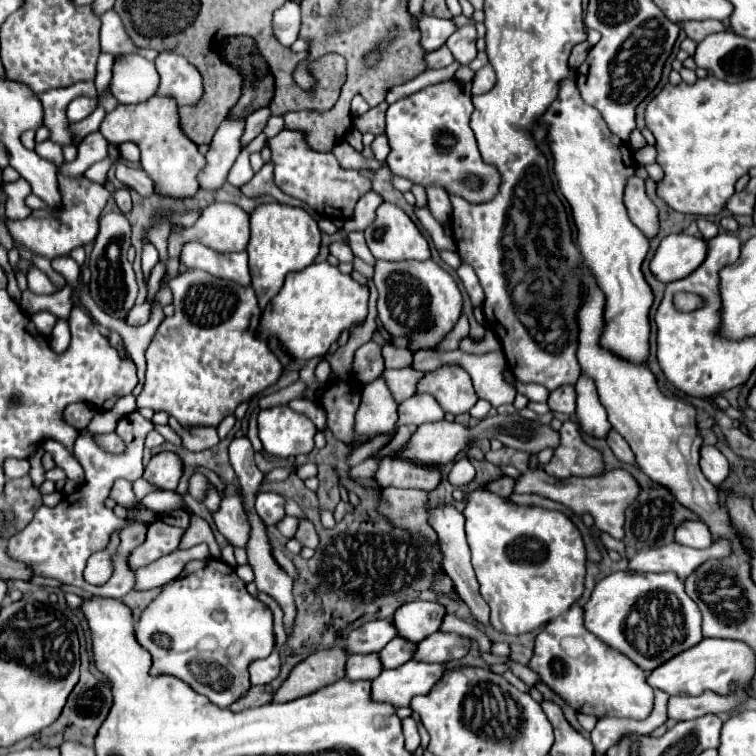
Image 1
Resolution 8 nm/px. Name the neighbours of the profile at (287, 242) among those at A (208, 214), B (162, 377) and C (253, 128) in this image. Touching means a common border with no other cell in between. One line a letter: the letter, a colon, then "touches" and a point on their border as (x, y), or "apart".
A: touches (250, 231)
B: touches (256, 296)
C: apart

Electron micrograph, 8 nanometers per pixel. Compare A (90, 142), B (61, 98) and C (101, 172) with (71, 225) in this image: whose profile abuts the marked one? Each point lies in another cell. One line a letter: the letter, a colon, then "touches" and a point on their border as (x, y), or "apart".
A: touches (67, 174)
B: touches (55, 142)
C: touches (92, 180)

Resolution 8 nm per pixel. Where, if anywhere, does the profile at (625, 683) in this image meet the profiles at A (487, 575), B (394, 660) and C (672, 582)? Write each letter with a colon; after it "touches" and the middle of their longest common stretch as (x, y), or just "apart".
A: touches (559, 615)
B: apart
C: touches (610, 645)

